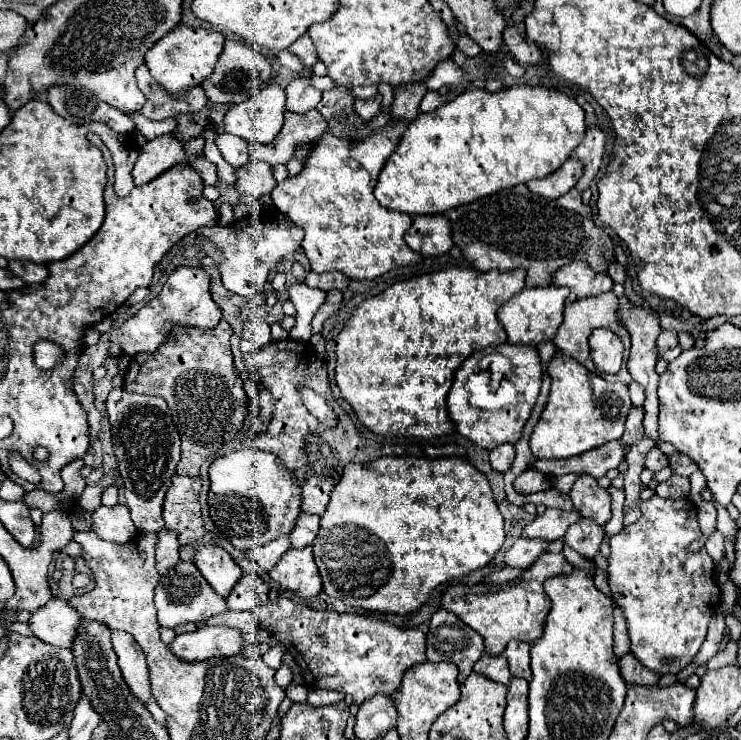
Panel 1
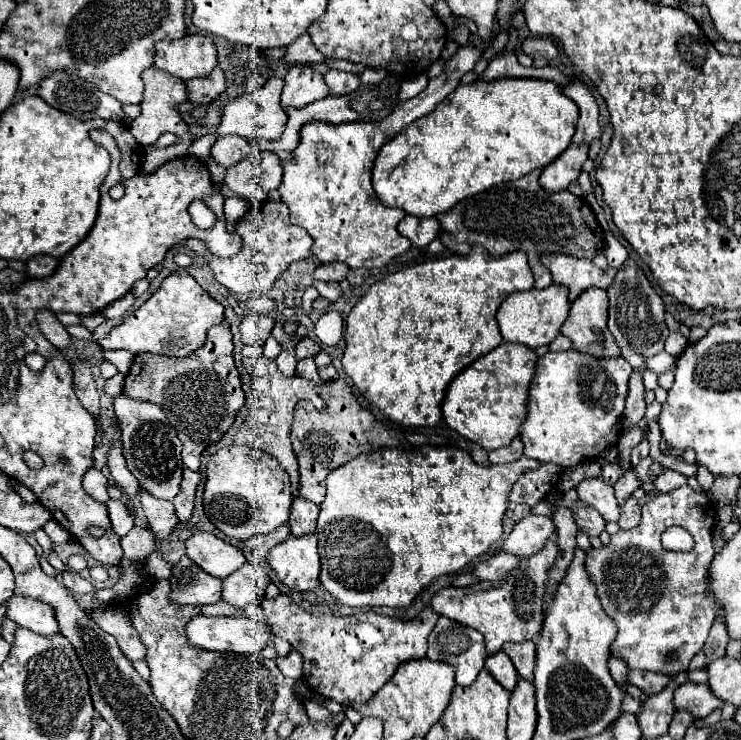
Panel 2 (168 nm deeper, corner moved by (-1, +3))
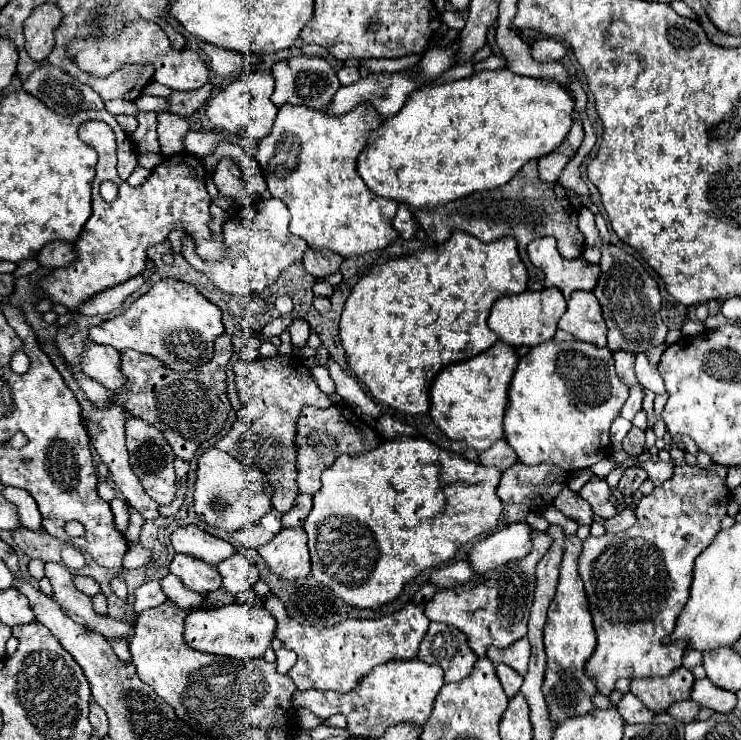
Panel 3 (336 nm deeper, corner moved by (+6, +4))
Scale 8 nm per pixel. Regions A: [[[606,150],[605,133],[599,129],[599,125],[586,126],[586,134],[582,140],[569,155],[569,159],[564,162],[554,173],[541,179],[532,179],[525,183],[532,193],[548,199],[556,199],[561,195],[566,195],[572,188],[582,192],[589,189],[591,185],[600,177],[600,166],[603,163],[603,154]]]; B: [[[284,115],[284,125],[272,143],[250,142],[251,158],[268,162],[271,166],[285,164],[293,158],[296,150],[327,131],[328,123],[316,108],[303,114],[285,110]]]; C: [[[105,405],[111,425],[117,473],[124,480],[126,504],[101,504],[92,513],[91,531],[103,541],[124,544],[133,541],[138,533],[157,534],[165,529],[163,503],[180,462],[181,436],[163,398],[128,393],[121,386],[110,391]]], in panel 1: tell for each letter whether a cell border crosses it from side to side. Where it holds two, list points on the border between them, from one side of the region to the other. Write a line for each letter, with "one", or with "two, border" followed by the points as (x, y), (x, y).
A: two, border (569, 158), (576, 158), (584, 168), (583, 173), (574, 185), (575, 187)
B: one
C: two, border (126, 504), (131, 521), (138, 532)

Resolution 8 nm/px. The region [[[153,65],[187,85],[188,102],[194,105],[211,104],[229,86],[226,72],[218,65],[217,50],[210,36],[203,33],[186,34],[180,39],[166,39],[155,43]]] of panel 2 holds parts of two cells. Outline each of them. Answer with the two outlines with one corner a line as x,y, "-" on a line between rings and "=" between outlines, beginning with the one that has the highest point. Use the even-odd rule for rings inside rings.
203,33
186,34
180,39
155,43
153,65
182,82
208,77
218,65
217,50
210,36
=
216,65
208,77
193,78
186,82
188,102
194,105
206,105
219,99
229,86
225,73
221,66

